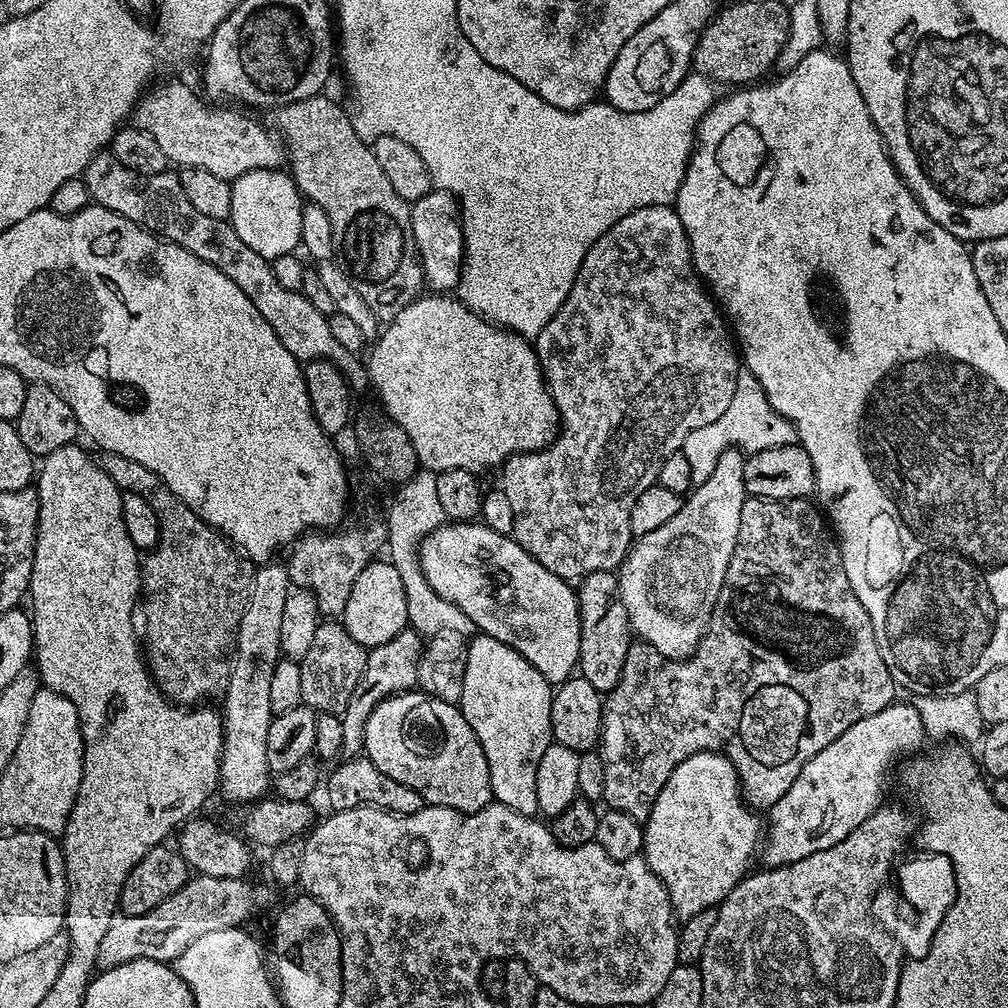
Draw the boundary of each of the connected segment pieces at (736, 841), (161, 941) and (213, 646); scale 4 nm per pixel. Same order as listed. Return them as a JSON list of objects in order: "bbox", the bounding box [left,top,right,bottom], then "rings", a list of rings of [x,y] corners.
[{"bbox":[643,752,762,921],"rings":[[[699,752],[674,766],[666,786],[658,794],[648,819],[643,821],[645,862],[666,886],[672,911],[681,921],[689,920],[707,908],[716,908],[734,890],[734,886],[749,875],[752,856],[757,855],[762,840],[762,820],[749,808],[740,795],[740,777],[727,755],[720,752]]]},{"bbox":[97,875,272,969],"rings":[[[193,875],[182,888],[166,898],[154,910],[137,916],[117,915],[102,946],[98,946],[97,969],[122,966],[135,960],[157,960],[163,964],[175,962],[202,934],[214,930],[230,930],[247,925],[251,916],[256,916],[272,900],[272,892],[264,884],[251,884],[248,878],[210,878]]]},{"bbox":[99,451,256,706],"rings":[[[101,451],[99,455],[99,466],[102,470],[106,470],[106,474],[110,474],[112,481],[115,482],[121,490],[127,490],[134,494],[142,494],[142,498],[146,498],[146,502],[150,502],[150,506],[154,506],[154,514],[158,514],[160,541],[156,548],[153,548],[151,552],[143,557],[142,571],[140,573],[142,612],[144,608],[142,651],[148,665],[148,671],[152,673],[152,678],[155,680],[156,685],[160,687],[160,691],[163,692],[173,704],[181,706],[200,706],[205,702],[212,702],[215,696],[216,699],[223,697],[226,686],[230,682],[230,674],[232,673],[232,658],[236,650],[238,626],[242,622],[242,614],[248,608],[248,599],[250,598],[250,590],[252,589],[252,579],[256,573],[253,561],[241,555],[228,537],[220,535],[220,533],[217,532],[215,528],[210,527],[199,514],[194,510],[190,510],[190,506],[186,506],[186,502],[182,502],[182,498],[175,496],[170,490],[170,486],[166,486],[166,482],[162,482],[162,478],[158,478],[158,474],[154,474],[154,470],[146,470],[146,466],[134,462],[134,458],[122,458],[122,454]]]}]

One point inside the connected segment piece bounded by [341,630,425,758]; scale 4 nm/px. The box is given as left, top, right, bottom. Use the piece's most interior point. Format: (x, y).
(393, 667)

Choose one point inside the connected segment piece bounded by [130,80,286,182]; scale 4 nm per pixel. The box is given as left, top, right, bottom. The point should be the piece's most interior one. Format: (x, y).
(192, 134)

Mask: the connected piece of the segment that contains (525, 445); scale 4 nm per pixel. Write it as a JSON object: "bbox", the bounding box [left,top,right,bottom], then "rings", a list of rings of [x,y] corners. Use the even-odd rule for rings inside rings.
{"bbox":[366,294,560,474],"rings":[[[448,294],[421,295],[399,309],[392,322],[375,337],[376,345],[366,356],[368,379],[384,403],[383,411],[406,430],[417,461],[427,471],[461,468],[480,474],[483,468],[503,465],[517,452],[537,452],[556,439],[560,415],[544,381],[535,347],[525,337],[497,328]]]}

